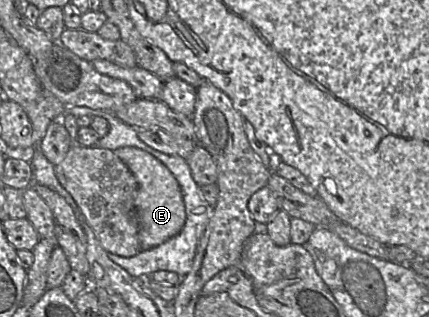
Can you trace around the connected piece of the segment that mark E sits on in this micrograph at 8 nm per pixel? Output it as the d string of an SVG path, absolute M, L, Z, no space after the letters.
M122 147L113 152L137 181L134 205L139 220L138 237L142 251L157 247L179 234L186 222L186 210L180 185L170 170L150 153L135 147Z

